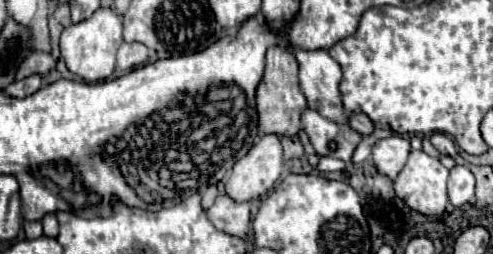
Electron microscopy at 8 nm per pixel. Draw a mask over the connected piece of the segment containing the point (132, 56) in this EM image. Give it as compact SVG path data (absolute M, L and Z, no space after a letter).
M123 43L117 51L117 67L125 71L147 63L147 59L149 59L149 49L141 43Z

